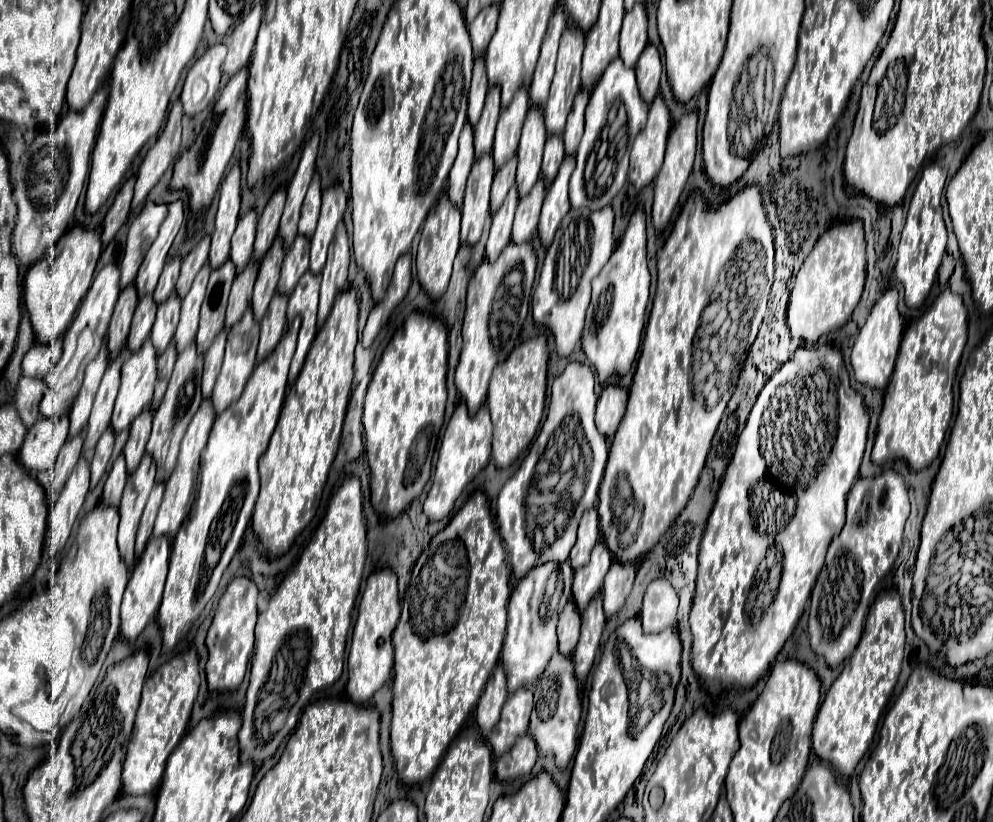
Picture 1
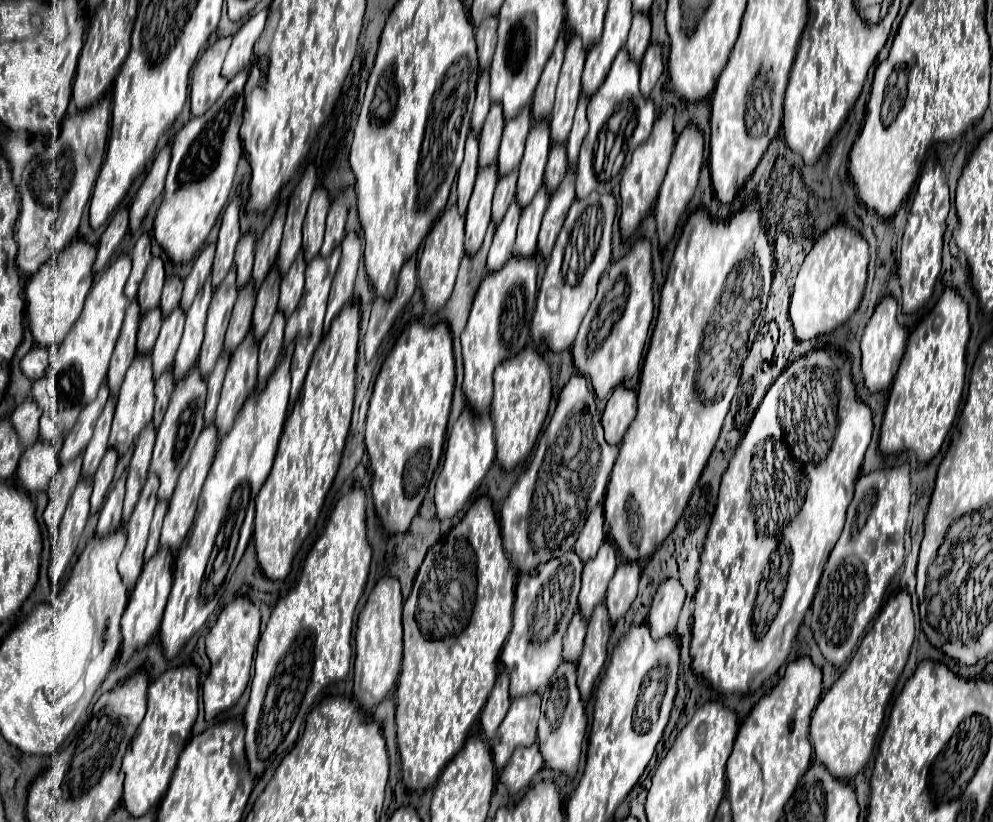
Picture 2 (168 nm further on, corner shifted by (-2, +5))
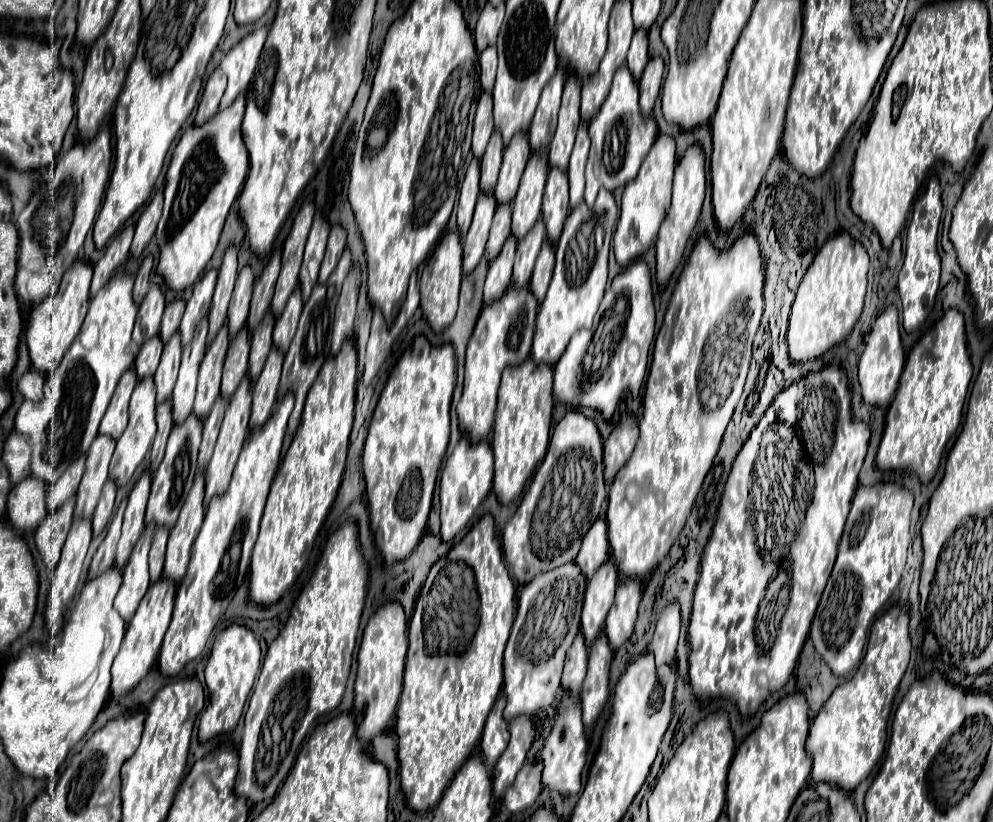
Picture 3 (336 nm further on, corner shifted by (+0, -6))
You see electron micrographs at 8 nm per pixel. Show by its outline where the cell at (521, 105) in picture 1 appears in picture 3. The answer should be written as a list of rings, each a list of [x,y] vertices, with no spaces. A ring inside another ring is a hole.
[[[517,133],[511,145],[503,151],[503,165],[499,173],[499,181],[495,187],[497,203],[511,203],[517,195],[517,187],[523,175],[523,169],[531,157],[531,147],[525,133]]]

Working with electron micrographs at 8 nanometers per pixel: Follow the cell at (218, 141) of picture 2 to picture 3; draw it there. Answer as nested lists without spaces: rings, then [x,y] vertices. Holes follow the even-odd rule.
[[[239,95],[231,107],[225,111],[219,111],[213,119],[209,119],[201,127],[189,127],[171,157],[171,165],[167,169],[167,183],[165,183],[165,207],[163,215],[155,233],[157,245],[159,245],[159,263],[157,263],[157,275],[161,275],[167,285],[173,291],[185,291],[191,287],[199,275],[203,273],[205,265],[215,253],[215,247],[219,243],[219,235],[225,223],[225,217],[241,191],[241,185],[245,181],[247,169],[249,169],[249,153],[241,137],[241,121],[245,111],[245,95]]]

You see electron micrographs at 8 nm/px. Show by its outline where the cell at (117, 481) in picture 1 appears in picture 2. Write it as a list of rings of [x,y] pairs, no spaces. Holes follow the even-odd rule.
[[[123,472],[121,478],[115,482],[113,490],[109,492],[109,496],[107,496],[107,500],[105,500],[103,508],[101,508],[99,526],[97,526],[97,534],[99,536],[121,526],[121,508],[123,508],[123,496],[125,496],[125,478],[127,478],[127,472]]]

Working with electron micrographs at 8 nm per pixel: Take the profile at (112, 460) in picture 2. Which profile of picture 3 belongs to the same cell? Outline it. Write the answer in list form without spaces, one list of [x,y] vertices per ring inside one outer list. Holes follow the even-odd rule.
[[[109,479],[103,487],[103,493],[101,493],[101,499],[97,503],[97,509],[95,509],[95,515],[93,515],[93,535],[97,537],[109,523],[111,515],[113,515],[113,509],[115,509],[115,493],[117,493],[117,485]]]

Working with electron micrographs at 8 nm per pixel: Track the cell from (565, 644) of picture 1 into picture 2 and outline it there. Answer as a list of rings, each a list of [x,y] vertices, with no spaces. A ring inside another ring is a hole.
[[[575,612],[563,638],[563,660],[567,662],[579,660],[583,650],[583,640],[585,640],[585,626],[587,626],[587,620],[583,620],[579,612]]]

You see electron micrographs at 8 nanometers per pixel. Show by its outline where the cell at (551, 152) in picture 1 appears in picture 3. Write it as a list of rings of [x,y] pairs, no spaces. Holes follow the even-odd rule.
[[[551,169],[545,185],[545,197],[543,197],[543,223],[545,223],[549,243],[557,245],[567,215],[569,215],[567,173],[561,169]]]

